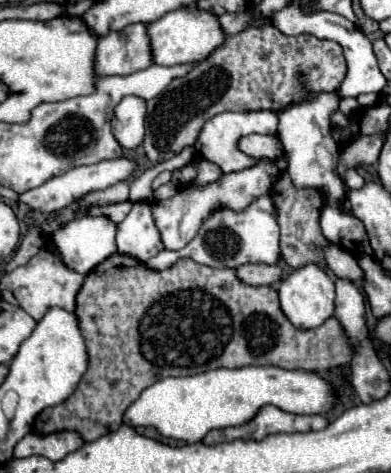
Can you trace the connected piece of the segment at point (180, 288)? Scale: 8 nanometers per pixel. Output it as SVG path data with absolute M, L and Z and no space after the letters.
M111 254L95 270L91 270L91 274L85 276L85 282L77 294L75 314L87 342L89 370L81 378L75 394L71 394L67 402L59 404L61 408L45 408L35 418L37 424L33 424L33 430L39 434L71 430L79 432L83 442L93 442L109 432L115 432L121 426L123 414L131 402L135 402L135 398L139 398L147 386L167 376L187 376L215 368L241 366L279 366L285 370L301 368L311 372L325 372L339 366L349 366L353 358L351 342L335 316L327 318L315 330L297 328L295 336L295 326L279 306L277 290L269 286L247 286L235 278L233 268L217 270L197 264L189 258L181 258L165 270L151 270L133 256Z

